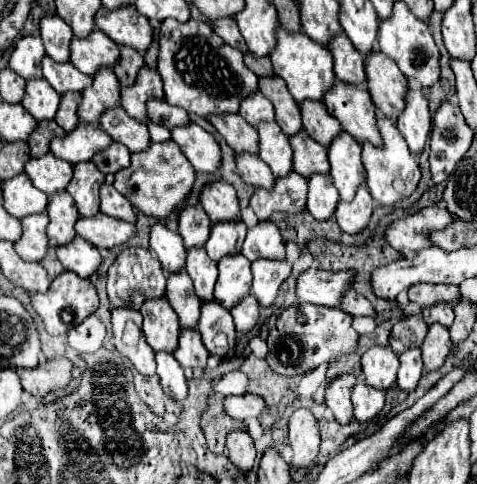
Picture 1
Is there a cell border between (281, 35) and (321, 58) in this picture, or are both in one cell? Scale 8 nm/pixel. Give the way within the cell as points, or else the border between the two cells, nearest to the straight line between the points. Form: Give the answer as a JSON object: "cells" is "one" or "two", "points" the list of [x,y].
{"cells":"one","points":[[321,56]]}

